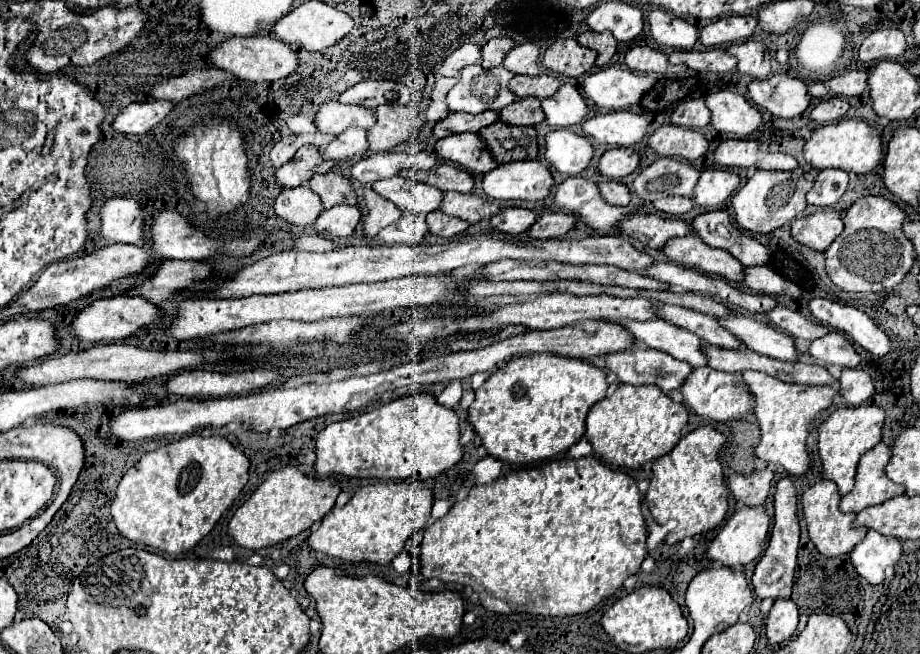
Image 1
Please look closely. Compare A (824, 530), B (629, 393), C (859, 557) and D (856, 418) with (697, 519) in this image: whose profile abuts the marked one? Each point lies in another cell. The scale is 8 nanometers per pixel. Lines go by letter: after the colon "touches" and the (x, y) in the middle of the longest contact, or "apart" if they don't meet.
A: apart
B: touches (670, 450)
C: apart
D: apart

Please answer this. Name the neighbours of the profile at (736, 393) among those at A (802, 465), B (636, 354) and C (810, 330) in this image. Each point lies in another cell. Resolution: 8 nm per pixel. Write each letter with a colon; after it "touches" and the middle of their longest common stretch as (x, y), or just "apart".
A: touches (749, 392)
B: touches (684, 378)
C: apart

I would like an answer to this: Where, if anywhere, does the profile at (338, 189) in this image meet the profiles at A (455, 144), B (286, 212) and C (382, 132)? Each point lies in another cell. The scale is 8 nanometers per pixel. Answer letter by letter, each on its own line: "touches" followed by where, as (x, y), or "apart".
A: apart
B: touches (317, 194)
C: apart

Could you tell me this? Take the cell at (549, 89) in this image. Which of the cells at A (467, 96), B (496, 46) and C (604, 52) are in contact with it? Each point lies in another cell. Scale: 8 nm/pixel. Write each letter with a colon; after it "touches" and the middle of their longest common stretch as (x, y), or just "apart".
A: touches (511, 90)
B: apart
C: apart

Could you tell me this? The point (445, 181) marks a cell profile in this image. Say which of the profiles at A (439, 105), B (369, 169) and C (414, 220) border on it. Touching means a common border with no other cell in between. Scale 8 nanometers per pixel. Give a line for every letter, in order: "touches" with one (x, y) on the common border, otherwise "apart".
A: apart
B: touches (419, 169)
C: apart

